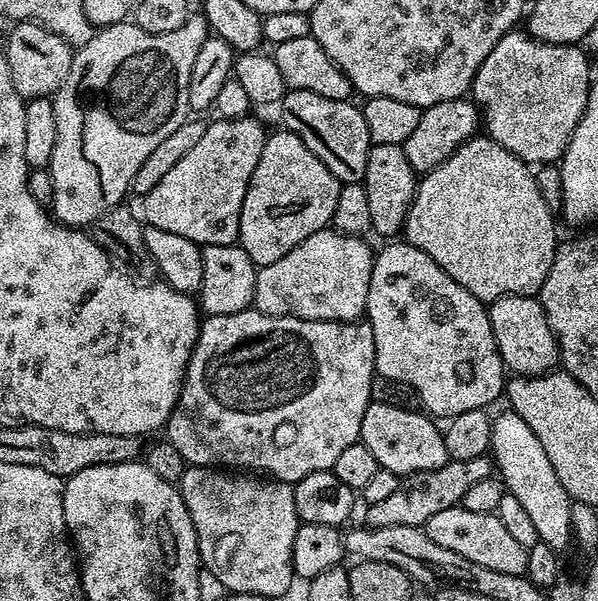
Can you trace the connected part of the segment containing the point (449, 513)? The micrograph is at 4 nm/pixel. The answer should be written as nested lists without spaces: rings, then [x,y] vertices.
[[[461,504],[430,516],[424,531],[430,540],[435,540],[442,548],[450,548],[450,552],[458,552],[458,556],[466,556],[466,560],[473,564],[482,564],[486,568],[494,568],[494,572],[506,572],[510,576],[526,575],[529,547],[513,539],[496,513],[470,512]]]

